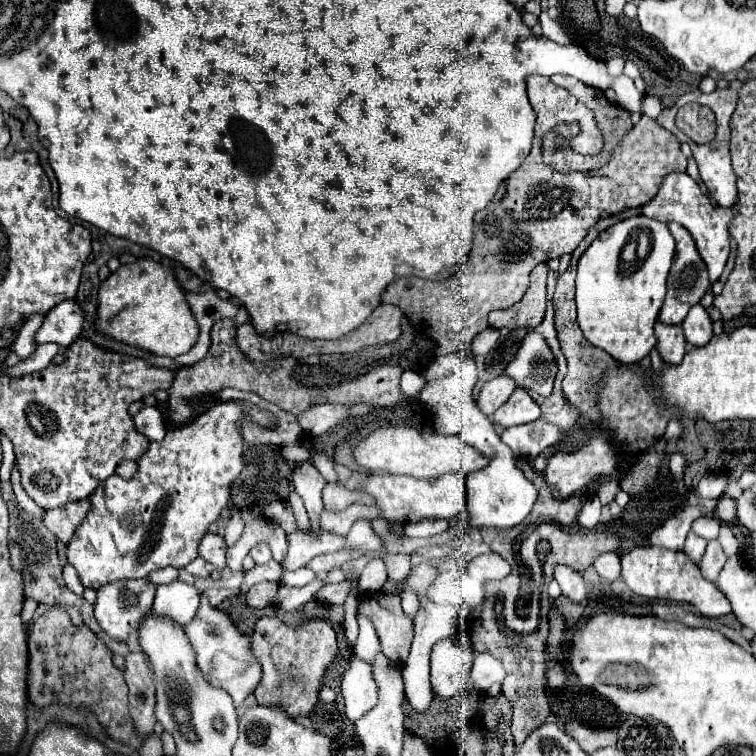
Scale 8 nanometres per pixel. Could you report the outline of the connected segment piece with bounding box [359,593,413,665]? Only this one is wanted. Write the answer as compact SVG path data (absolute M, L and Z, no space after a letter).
M375 593L375 595L361 595L359 601L361 601L359 611L365 611L365 615L369 615L369 619L375 625L381 651L397 665L401 665L407 659L413 641L413 621L403 613L401 597Z

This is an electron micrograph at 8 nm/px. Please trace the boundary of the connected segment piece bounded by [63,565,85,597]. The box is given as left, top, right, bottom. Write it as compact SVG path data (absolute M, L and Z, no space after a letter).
M65 565L63 567L63 577L65 577L65 583L67 583L67 587L75 593L75 595L83 595L83 583L79 581L79 577L77 577L77 571L71 567L71 565Z

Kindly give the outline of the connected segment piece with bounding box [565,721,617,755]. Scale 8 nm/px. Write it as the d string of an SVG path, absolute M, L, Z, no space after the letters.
M569 721L565 723L565 731L591 755L593 751L615 745L617 743L617 733L611 729L591 729L579 721Z

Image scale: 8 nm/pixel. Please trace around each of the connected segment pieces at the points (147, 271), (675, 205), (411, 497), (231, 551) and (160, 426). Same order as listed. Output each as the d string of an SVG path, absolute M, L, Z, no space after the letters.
M151 259L121 265L99 285L97 297L99 307L93 323L105 337L163 357L183 355L197 341L197 321L185 303L185 293L179 287L171 267Z
M669 173L661 183L659 193L647 205L643 205L645 217L651 217L651 219L657 219L663 223L677 221L679 225L683 225L691 233L701 259L707 265L711 283L715 283L721 277L723 267L727 263L727 257L729 257L729 221L733 219L735 211L737 211L735 207L723 209L723 207L711 206L709 199L703 195L703 191L699 191L699 185L687 173Z
M449 473L437 479L417 479L405 475L371 475L363 483L363 491L371 493L377 507L383 511L383 519L389 523L409 523L421 519L453 519L467 515L467 477L461 473Z
M253 519L253 521L247 523L239 541L235 545L227 547L227 565L231 567L231 571L241 571L241 563L235 565L235 561L241 561L249 553L249 549L255 547L257 543L271 545L275 561L281 561L287 553L287 535L285 535L285 531L273 521Z
M145 405L135 417L133 417L135 429L145 435L149 441L161 441L165 437L165 423L163 415L159 413L157 407Z

